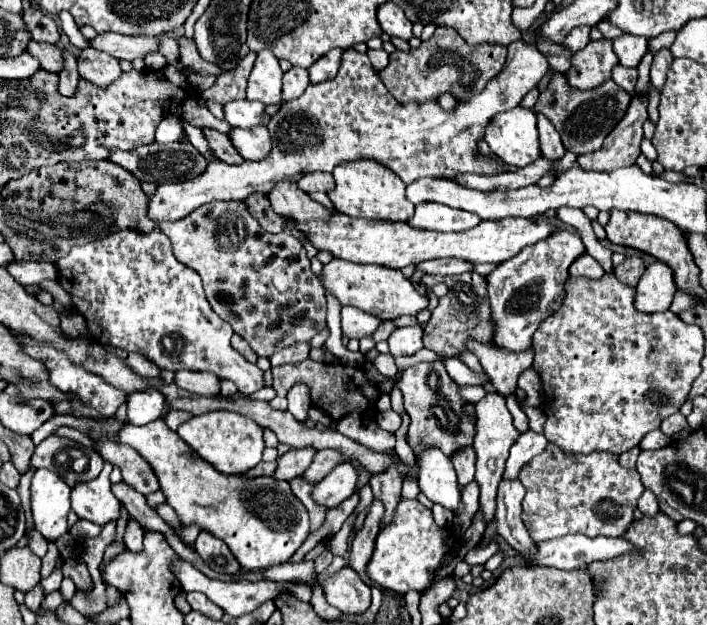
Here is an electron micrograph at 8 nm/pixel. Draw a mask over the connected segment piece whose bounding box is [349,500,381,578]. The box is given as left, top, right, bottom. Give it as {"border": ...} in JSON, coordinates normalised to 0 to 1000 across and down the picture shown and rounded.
{"border":[[[528,800],[513,845],[502,854],[494,874],[494,906],[505,912],[505,918],[511,918],[513,925],[516,925],[513,918],[516,899],[522,899],[522,886],[528,886],[528,867],[536,854],[536,832],[539,832],[539,803]]]}

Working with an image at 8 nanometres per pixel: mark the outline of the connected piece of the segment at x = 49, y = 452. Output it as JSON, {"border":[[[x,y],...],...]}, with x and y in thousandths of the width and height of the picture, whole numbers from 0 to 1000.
{"border":[[[69,698],[50,717],[44,746],[75,752],[98,781],[103,781],[112,771],[134,768],[146,749],[146,733],[132,717],[106,704]]]}

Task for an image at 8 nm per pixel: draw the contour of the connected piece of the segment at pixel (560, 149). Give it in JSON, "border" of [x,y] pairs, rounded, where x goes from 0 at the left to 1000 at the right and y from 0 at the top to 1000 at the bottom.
{"border":[[[760,182],[760,189],[762,189],[762,227],[765,227],[768,253],[774,253],[779,259],[793,256],[802,240],[793,230],[793,221],[791,221],[788,208],[782,205],[782,198],[774,189],[765,189],[765,182]]]}

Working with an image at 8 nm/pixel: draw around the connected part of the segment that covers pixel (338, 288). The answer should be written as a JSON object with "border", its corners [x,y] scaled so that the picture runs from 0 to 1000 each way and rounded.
{"border":[[[468,416],[457,429],[457,458],[474,470],[485,490],[505,490],[539,512],[559,512],[573,502],[587,506],[607,490],[607,470],[593,470],[579,445],[573,445],[564,432],[550,432],[545,426]]]}

